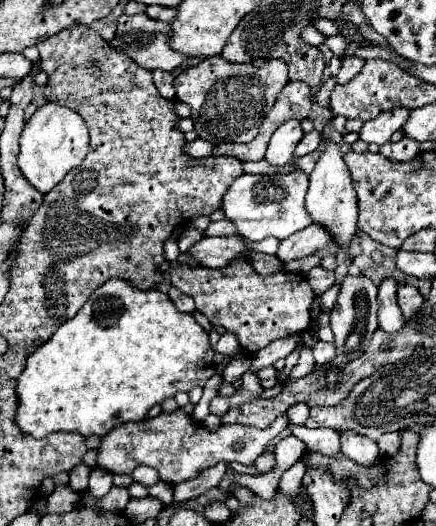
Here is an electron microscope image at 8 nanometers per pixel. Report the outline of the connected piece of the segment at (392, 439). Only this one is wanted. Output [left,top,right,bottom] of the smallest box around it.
[377,433,401,457]

